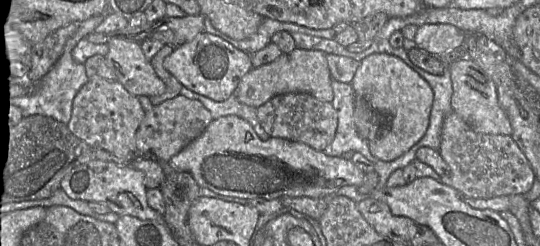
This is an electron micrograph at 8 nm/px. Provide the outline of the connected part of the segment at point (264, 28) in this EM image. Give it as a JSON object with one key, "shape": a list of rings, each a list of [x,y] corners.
{"shape":[[[204,17],[204,26],[204,31],[206,33],[215,35],[225,40],[236,49],[244,51],[250,55],[253,55],[267,46],[271,42],[273,34],[280,31],[286,31],[291,35],[294,33],[302,33],[312,37],[330,40],[334,39],[336,36],[333,28],[316,30],[297,24],[279,22],[269,18],[263,18],[263,21],[256,33],[244,40],[235,40],[221,33],[212,25],[211,21],[207,17]]]}

